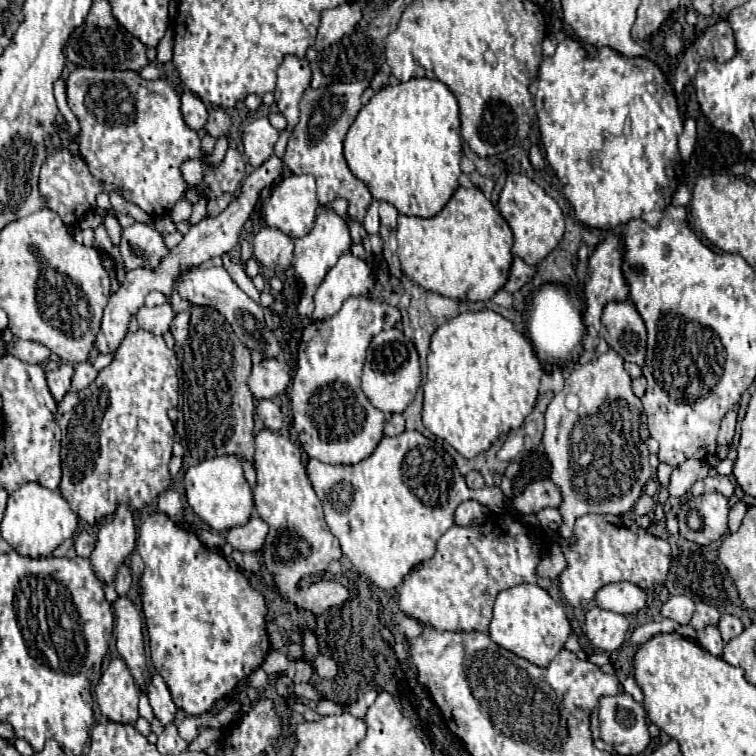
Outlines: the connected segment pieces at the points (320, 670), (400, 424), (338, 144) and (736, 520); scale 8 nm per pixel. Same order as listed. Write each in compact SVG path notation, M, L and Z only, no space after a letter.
M321 654L313 658L313 668L321 678L335 678L337 674L337 664L331 658L321 656Z
M393 414L393 416L387 420L387 424L385 424L385 434L387 434L387 436L397 436L397 434L403 432L403 428L405 428L403 416L401 416L401 414Z
M369 80L361 82L337 82L325 88L307 88L299 102L299 122L293 128L287 150L285 150L285 164L293 174L311 174L317 180L317 198L319 202L333 202L335 198L349 200L349 216L355 220L363 220L367 206L371 202L371 194L347 166L343 156L343 140L361 110L361 94L369 88Z
M737 502L731 508L731 512L729 512L729 532L737 532L737 528L741 526L745 512L747 512L747 506L743 502Z

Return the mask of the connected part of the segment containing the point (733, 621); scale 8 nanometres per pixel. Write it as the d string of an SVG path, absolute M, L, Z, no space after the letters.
M723 614L723 616L721 616L721 620L719 620L719 624L717 624L717 628L719 628L719 632L721 632L723 642L729 642L729 640L731 640L731 638L735 638L737 634L741 634L743 624L741 624L741 620L739 620L737 616Z

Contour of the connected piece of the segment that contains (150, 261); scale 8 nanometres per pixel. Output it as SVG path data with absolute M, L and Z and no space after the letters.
M139 222L121 230L119 250L125 262L125 270L157 270L161 260L169 254L163 236L155 228Z

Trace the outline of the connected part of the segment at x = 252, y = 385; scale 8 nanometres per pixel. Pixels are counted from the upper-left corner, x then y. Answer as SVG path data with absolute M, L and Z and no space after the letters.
M271 358L253 366L247 384L251 394L257 400L261 400L261 398L275 398L277 394L281 394L287 388L289 380L291 380L289 366L285 362Z

